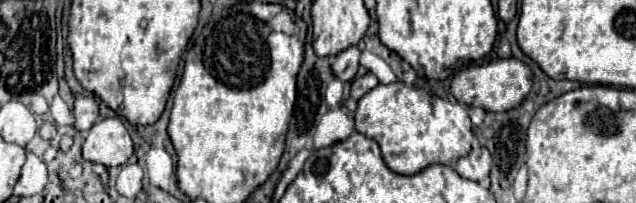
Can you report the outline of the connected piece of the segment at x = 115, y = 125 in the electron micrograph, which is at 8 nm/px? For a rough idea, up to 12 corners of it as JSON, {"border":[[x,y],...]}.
{"border":[[122,119],[93,124],[83,158],[121,166],[133,156]]}

